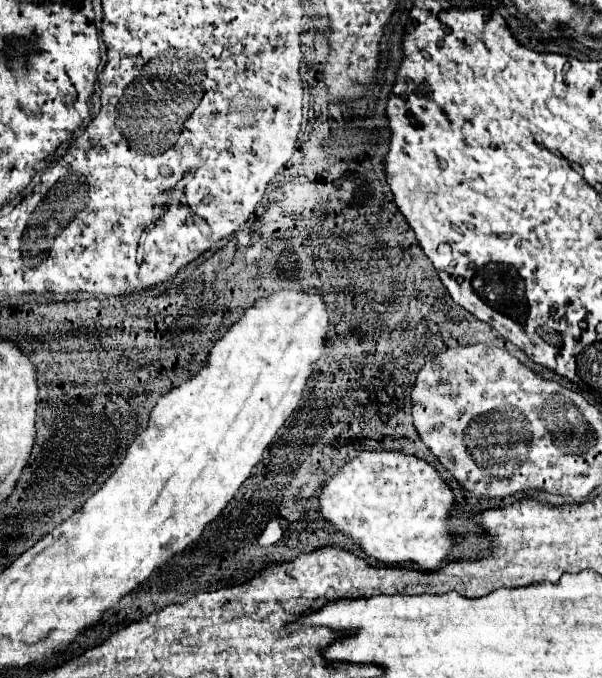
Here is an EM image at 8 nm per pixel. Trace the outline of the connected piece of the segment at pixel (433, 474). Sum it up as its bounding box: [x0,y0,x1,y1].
[320,452,460,570]

